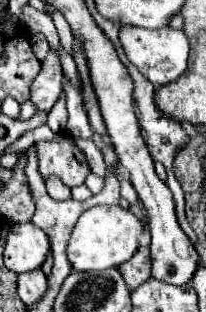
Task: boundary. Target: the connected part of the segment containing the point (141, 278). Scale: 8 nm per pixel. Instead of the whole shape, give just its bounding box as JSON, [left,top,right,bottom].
[120,248,150,290]

